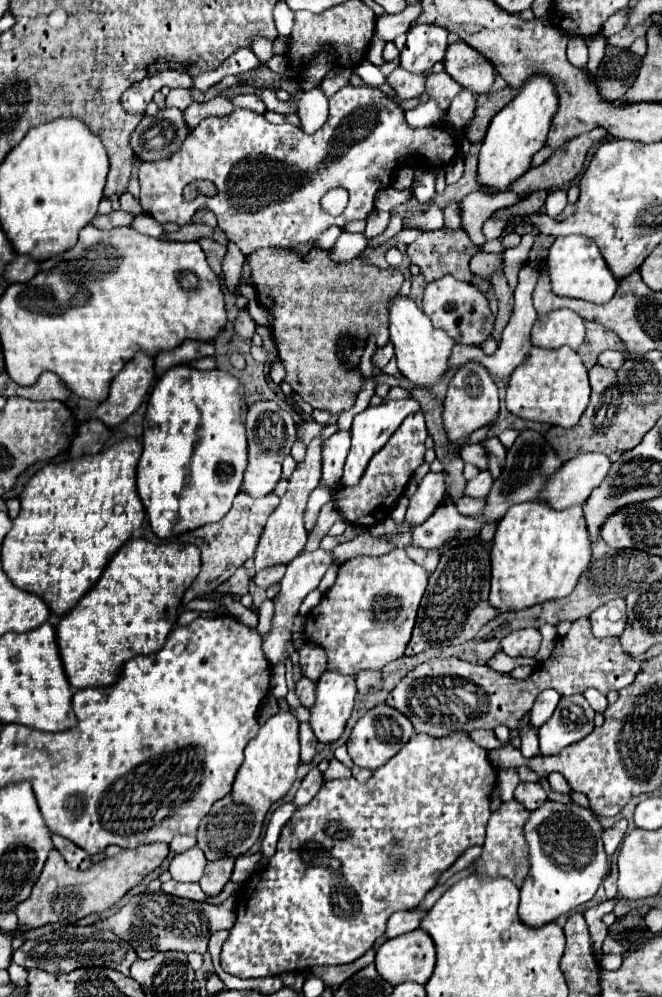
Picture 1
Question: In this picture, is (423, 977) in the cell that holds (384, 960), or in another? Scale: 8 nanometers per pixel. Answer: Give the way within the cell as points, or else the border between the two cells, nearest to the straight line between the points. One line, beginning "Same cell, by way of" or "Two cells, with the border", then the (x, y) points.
Same cell, by way of (420, 977)

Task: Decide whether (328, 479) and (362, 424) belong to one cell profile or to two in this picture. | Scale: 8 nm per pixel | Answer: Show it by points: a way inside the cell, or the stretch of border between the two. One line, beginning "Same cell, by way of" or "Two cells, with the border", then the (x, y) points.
Two cells, with the border (340, 484), (343, 476), (344, 464), (347, 460), (347, 455), (350, 451), (350, 431)

